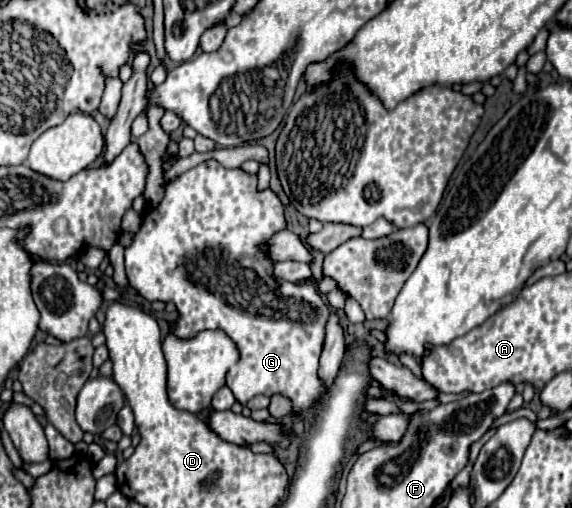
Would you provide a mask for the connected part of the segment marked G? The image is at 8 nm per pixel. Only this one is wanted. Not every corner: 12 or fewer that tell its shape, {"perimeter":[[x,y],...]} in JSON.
{"perimeter":[[206,160],[168,182],[126,278],[226,332],[240,404],[322,390],[330,306],[274,276],[284,206]]}

